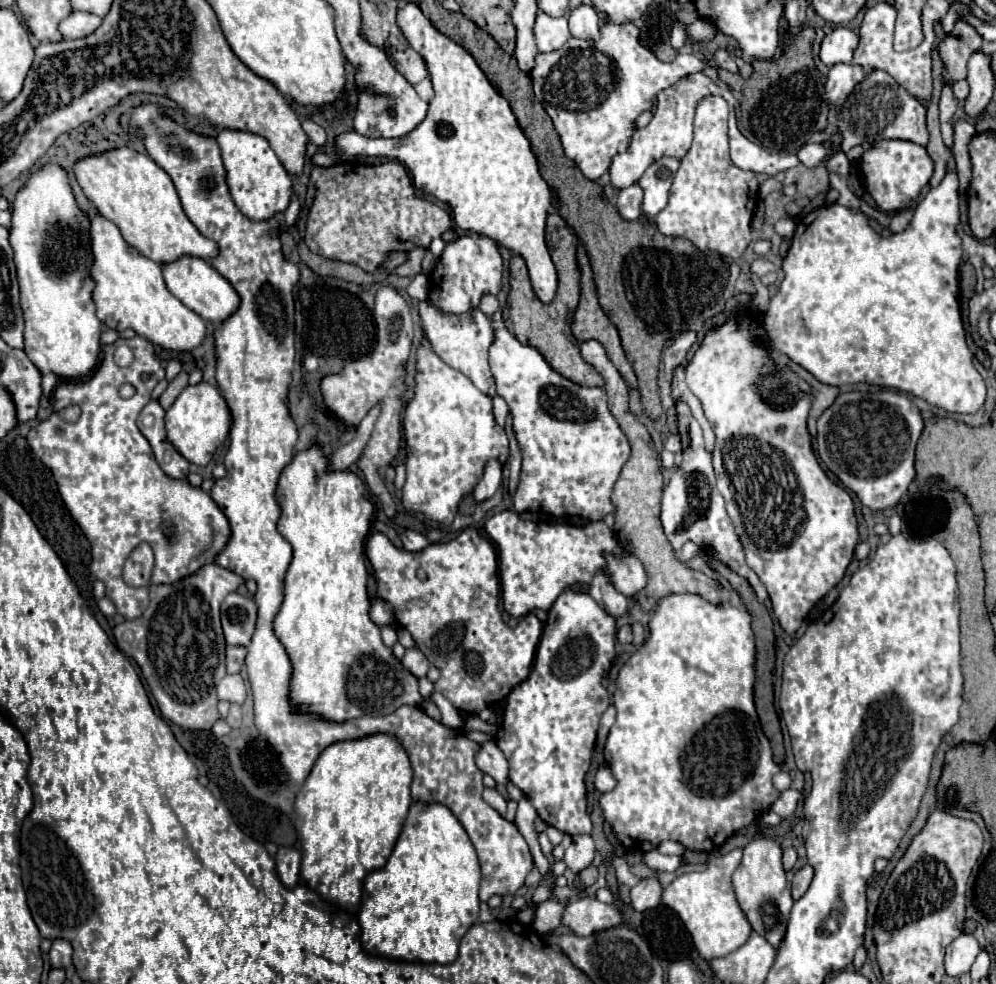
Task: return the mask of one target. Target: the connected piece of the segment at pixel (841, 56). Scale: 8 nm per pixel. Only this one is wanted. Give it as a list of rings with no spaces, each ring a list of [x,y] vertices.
[[[837,26],[831,34],[827,34],[823,38],[819,58],[827,66],[833,66],[839,62],[849,62],[853,58],[857,44],[859,44],[859,36],[851,28]]]

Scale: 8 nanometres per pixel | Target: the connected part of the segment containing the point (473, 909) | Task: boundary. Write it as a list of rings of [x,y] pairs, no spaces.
[[[415,800],[387,864],[363,880],[357,912],[363,950],[405,962],[451,964],[463,934],[479,918],[479,878],[475,848],[455,814],[445,804]]]

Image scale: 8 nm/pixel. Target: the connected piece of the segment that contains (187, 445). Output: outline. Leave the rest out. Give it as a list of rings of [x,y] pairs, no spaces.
[[[199,382],[195,386],[187,386],[173,406],[165,414],[165,428],[167,428],[167,438],[169,442],[193,464],[205,466],[217,446],[221,446],[231,430],[231,410],[221,394],[221,390],[209,382]]]

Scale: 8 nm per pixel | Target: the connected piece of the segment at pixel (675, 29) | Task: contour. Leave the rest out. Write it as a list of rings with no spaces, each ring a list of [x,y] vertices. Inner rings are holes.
[[[675,22],[670,31],[670,42],[675,50],[679,50],[679,48],[683,48],[685,46],[685,42],[689,40],[689,32],[687,32],[687,26],[683,24],[683,22]]]

